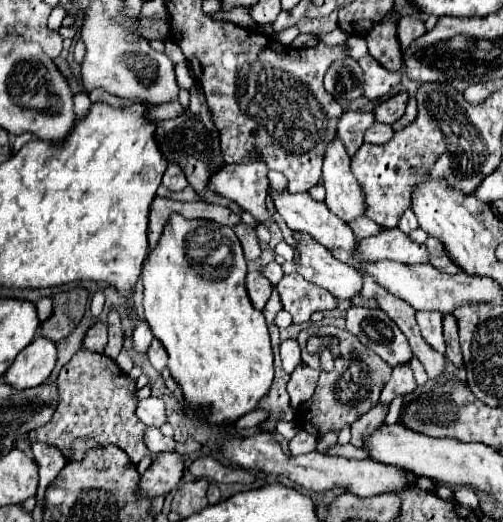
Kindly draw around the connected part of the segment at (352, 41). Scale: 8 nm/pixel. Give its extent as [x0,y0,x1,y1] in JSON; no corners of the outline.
[347,37,367,59]

